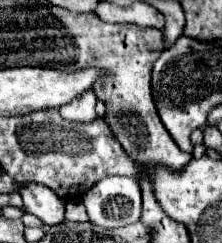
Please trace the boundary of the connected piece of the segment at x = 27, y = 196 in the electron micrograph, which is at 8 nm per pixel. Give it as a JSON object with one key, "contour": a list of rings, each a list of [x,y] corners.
{"contour":[[[21,185],[19,189],[23,203],[25,203],[25,211],[37,215],[39,219],[43,219],[47,225],[55,225],[61,223],[65,219],[65,201],[57,197],[49,187],[45,185]]]}

